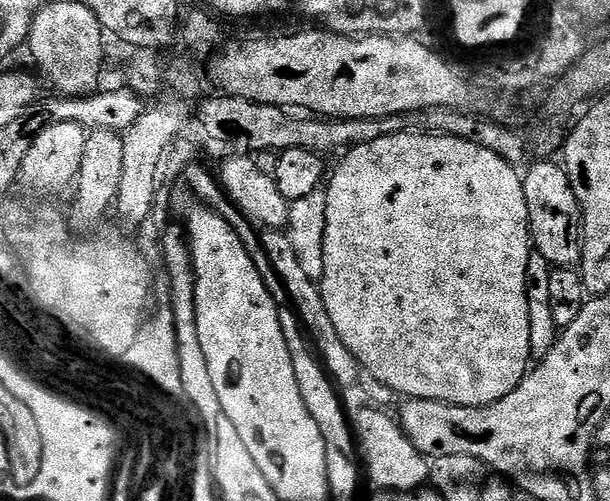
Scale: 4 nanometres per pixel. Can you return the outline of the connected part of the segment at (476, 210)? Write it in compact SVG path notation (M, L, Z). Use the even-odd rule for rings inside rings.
M401 133L382 137L378 141L370 141L351 148L341 159L344 160L337 165L336 172L333 175L331 172L326 183L328 196L326 197L326 233L324 234L324 276L318 280L318 286L322 301L326 305L326 313L330 313L330 321L334 321L334 329L338 329L338 337L342 337L342 345L346 345L346 349L350 349L350 353L354 353L354 357L359 361L363 370L369 371L374 377L378 377L378 381L382 381L382 385L386 385L400 397L429 399L430 401L449 403L459 407L481 407L482 405L490 405L494 401L502 401L502 397L506 397L506 393L514 393L516 386L528 374L530 364L534 359L530 349L530 305L526 297L526 265L528 258L534 254L534 248L532 234L528 228L526 193L524 192L521 172L513 164L507 163L502 157L498 157L498 153L486 149L481 143L475 142L471 138L459 139L453 135L434 135L431 133Z

